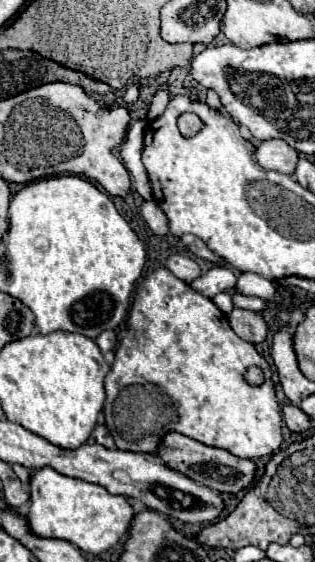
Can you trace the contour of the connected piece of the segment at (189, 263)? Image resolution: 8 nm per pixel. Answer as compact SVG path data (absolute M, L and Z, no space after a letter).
M168 258L166 266L168 266L168 270L170 270L176 278L184 280L186 284L194 282L194 280L200 276L200 272L202 272L200 266L198 266L198 262L192 260L192 258Z

